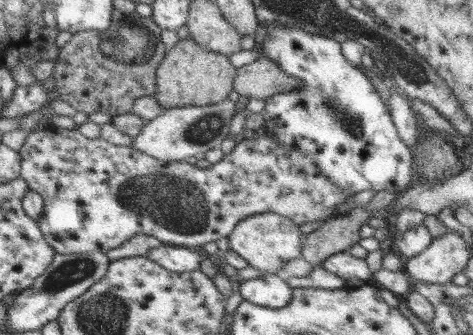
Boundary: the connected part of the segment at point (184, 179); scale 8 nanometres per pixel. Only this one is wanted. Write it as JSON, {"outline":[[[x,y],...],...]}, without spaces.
{"outline":[[[57,129],[51,132],[51,130],[33,130],[27,136],[27,140],[20,149],[20,177],[28,184],[28,187],[35,192],[38,192],[43,197],[45,205],[45,211],[43,211],[43,217],[37,221],[39,230],[43,233],[47,244],[56,252],[61,253],[73,253],[83,254],[86,252],[101,251],[106,253],[112,248],[121,246],[123,242],[127,242],[129,238],[136,234],[147,234],[147,236],[153,236],[157,238],[165,245],[175,245],[176,247],[187,247],[188,249],[199,249],[199,246],[204,246],[207,242],[216,242],[229,236],[230,232],[233,232],[235,226],[253,215],[261,215],[265,212],[271,212],[286,218],[289,218],[295,225],[302,225],[309,222],[321,221],[325,222],[333,213],[335,213],[335,207],[339,204],[343,204],[346,200],[344,192],[336,185],[333,184],[323,173],[320,168],[314,163],[307,154],[299,152],[299,150],[291,150],[291,148],[283,148],[281,144],[277,144],[275,140],[271,140],[263,132],[263,136],[257,138],[247,138],[238,141],[237,145],[230,154],[225,154],[223,160],[212,164],[208,168],[198,168],[196,165],[191,165],[187,161],[183,162],[159,162],[159,160],[153,160],[151,156],[139,152],[135,148],[125,146],[114,146],[103,140],[103,138],[97,138],[97,140],[89,140],[82,136],[78,130],[64,130],[65,134],[57,134]]]}

